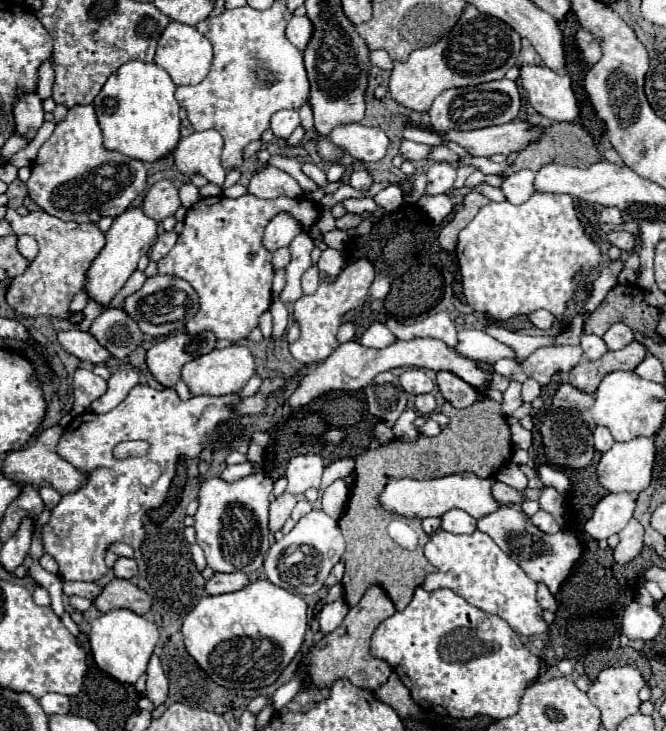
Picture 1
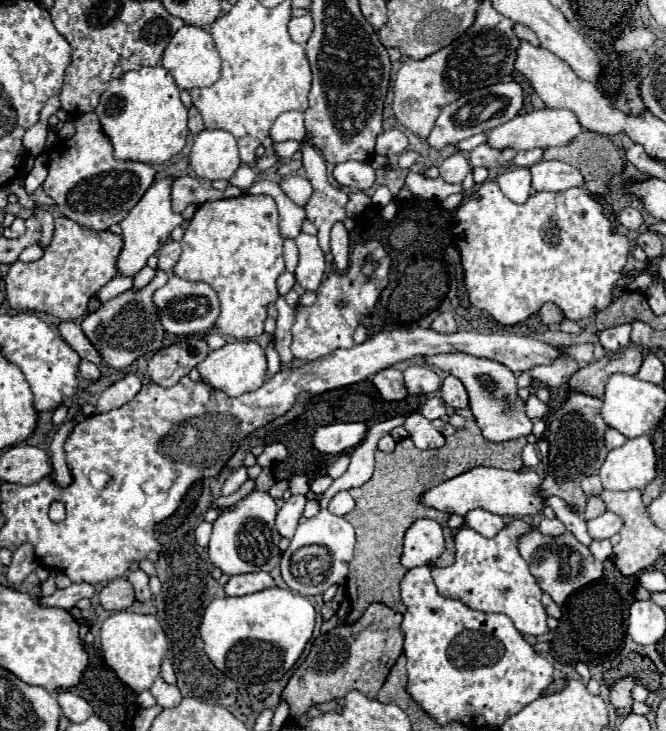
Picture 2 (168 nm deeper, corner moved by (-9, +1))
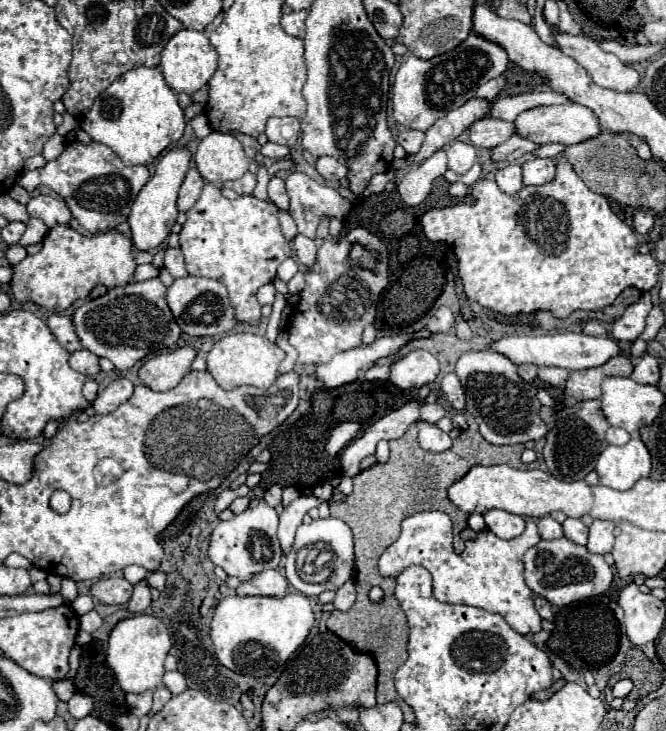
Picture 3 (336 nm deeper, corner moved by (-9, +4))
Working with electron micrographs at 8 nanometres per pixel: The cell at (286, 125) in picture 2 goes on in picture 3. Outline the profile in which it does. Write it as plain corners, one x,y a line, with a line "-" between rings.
270,118
266,124
266,136
270,142
276,144
286,144
286,146
294,146
294,142
298,140
300,134
300,120
298,118

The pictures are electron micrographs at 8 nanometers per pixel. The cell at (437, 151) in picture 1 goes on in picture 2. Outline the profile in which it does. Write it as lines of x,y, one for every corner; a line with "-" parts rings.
480,145
474,151
470,151
470,163
472,167
500,167
504,163
510,163
514,159
514,149
494,149
490,145

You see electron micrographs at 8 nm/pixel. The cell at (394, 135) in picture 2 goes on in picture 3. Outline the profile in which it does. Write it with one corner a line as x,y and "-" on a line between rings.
402,130
396,136
396,144
400,144
408,154
416,154
424,142
424,132
420,130

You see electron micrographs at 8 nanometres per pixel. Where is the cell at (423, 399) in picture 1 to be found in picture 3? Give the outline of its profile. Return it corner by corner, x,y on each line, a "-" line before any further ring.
440,402
424,404
424,406
422,406
422,410
420,410
420,420
430,422
430,424
436,424
444,414
446,414
446,410
444,410
444,406
442,406

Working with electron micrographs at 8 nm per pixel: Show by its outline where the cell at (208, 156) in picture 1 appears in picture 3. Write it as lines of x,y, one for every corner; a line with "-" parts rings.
210,132
200,140
194,162
206,182
222,184
226,180
242,178
248,172
250,158
242,150
242,144
236,136

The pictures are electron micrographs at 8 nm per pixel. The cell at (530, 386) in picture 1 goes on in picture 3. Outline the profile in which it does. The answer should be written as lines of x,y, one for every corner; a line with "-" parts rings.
446,374
440,382
440,390
452,408
464,410
464,390
462,390
462,384
456,378
456,374

